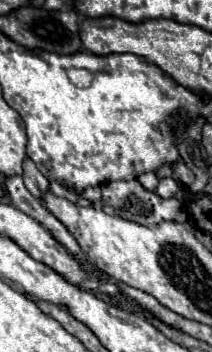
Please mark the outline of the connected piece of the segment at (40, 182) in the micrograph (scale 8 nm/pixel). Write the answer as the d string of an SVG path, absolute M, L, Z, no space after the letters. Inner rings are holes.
M30 158L24 160L24 166L22 166L22 168L24 168L24 174L22 174L24 186L26 186L36 198L40 198L42 192L48 190L48 180L44 178L44 174L40 174L40 170L36 168L36 164L34 164Z

